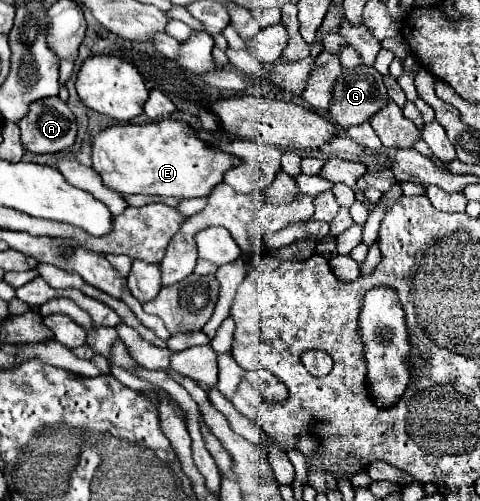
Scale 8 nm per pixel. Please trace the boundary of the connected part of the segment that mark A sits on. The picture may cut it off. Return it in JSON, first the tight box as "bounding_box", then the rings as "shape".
{"bounding_box":[16,96,76,154],"shape":[[[58,96],[32,102],[28,114],[16,122],[22,132],[22,144],[36,154],[56,154],[74,144],[76,120],[66,102]]]}

